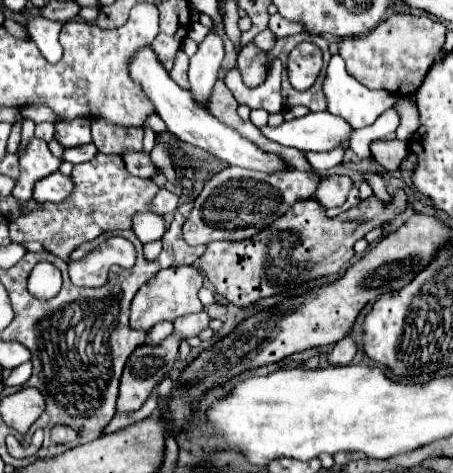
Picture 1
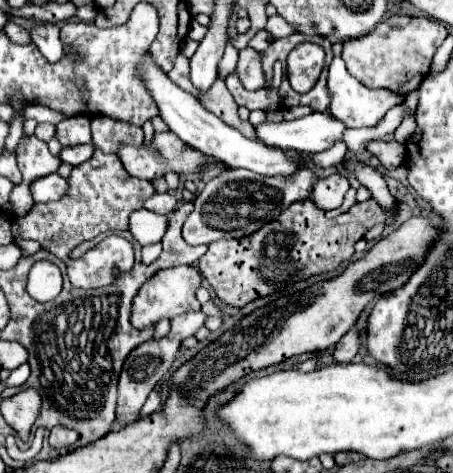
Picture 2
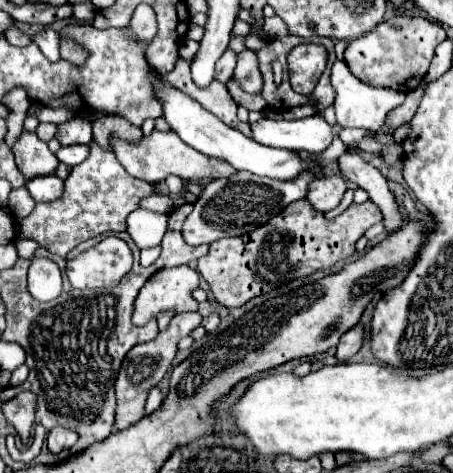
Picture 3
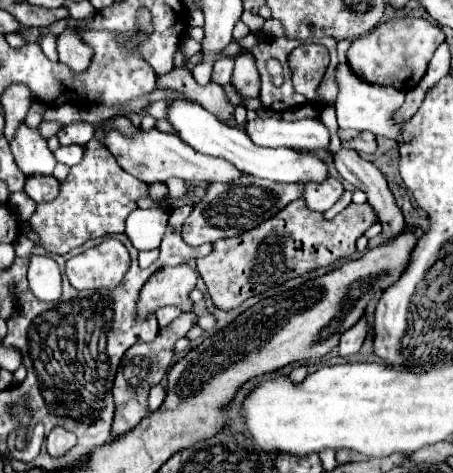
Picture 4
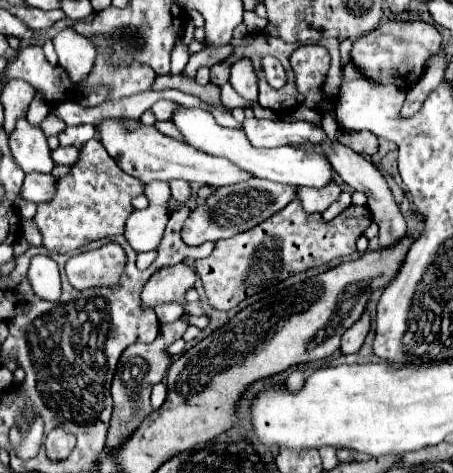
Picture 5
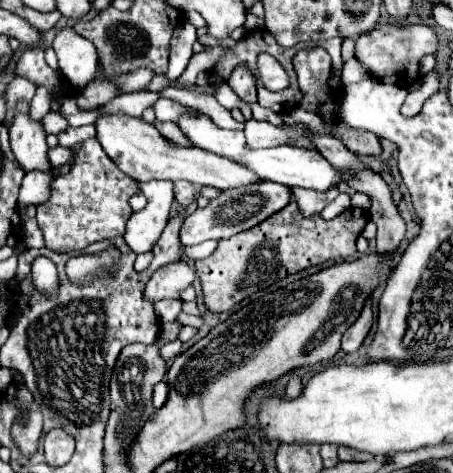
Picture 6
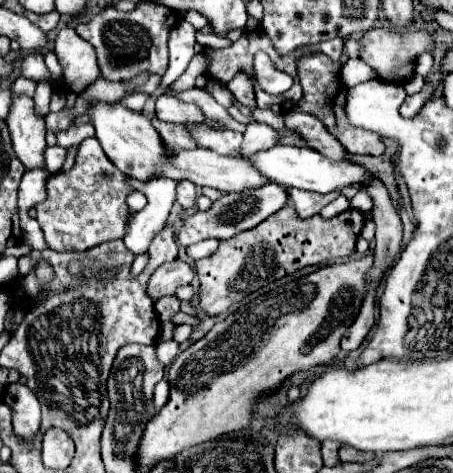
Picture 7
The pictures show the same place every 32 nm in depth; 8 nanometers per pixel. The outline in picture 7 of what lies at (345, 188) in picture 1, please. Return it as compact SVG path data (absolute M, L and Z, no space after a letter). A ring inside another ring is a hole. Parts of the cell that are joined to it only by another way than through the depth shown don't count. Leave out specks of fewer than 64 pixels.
M288 188L288 198L296 206L296 212L300 218L310 218L314 214L320 214L320 210L330 204L334 198L338 198L340 192L328 192L328 194L318 194L318 192L304 192L298 188Z

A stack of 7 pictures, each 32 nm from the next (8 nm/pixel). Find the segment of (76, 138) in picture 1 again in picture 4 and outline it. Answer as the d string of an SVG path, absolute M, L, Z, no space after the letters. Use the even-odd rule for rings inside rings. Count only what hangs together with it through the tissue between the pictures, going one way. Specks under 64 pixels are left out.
M72 122L60 128L58 132L58 140L62 146L70 146L70 144L88 144L88 140L94 138L94 126L88 122Z

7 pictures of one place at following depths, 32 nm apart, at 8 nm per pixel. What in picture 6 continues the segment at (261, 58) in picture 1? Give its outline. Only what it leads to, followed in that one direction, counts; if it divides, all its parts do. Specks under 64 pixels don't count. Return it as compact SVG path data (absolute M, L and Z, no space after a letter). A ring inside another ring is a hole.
M238 64L228 78L232 90L246 102L256 102L256 76L250 72L246 64Z

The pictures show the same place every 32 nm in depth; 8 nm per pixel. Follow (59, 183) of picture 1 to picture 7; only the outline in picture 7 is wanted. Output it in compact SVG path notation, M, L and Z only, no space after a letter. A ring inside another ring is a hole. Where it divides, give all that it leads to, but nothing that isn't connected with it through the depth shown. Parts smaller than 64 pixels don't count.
M28 170L22 176L20 190L18 190L18 208L30 210L34 204L40 204L40 200L46 200L46 182L50 172L46 170Z

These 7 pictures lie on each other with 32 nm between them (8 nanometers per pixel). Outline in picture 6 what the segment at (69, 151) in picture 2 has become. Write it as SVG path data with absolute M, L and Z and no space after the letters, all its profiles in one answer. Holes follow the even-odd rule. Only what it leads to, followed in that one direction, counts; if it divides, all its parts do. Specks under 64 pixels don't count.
M58 146L58 148L50 148L48 150L48 158L50 158L50 164L54 166L54 168L58 168L58 166L62 166L62 164L68 164L68 162L72 162L74 160L74 150L72 148L62 148L62 146Z

